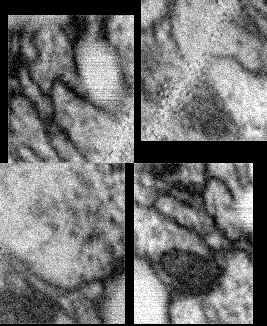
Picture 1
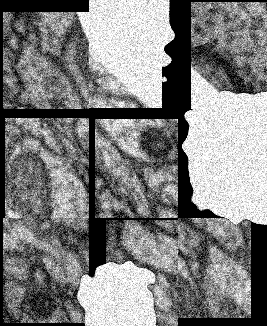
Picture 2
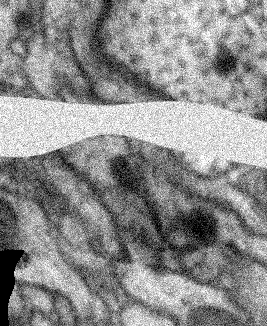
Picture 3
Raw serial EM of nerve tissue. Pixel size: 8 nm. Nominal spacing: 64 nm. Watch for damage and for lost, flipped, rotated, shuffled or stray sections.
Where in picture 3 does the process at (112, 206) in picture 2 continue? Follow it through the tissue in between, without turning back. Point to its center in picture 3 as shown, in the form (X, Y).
(72, 231)

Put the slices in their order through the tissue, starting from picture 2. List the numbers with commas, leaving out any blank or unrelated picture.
2, 3, 1

